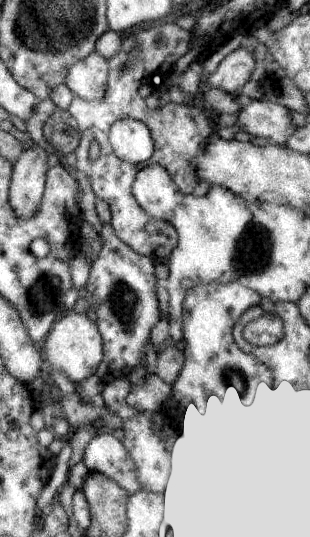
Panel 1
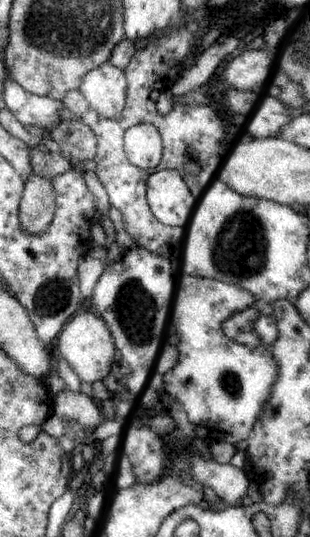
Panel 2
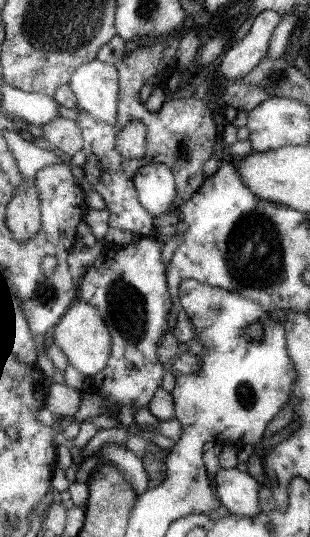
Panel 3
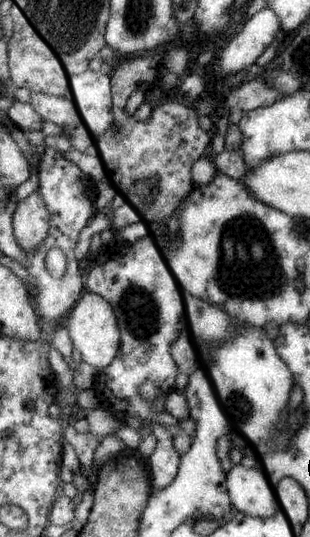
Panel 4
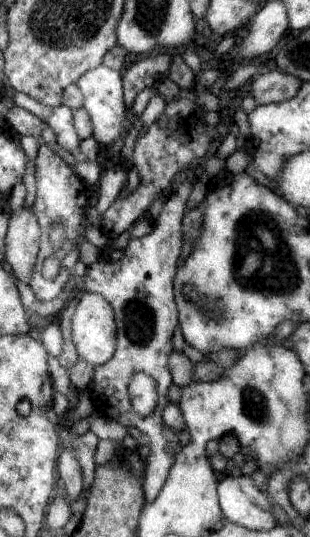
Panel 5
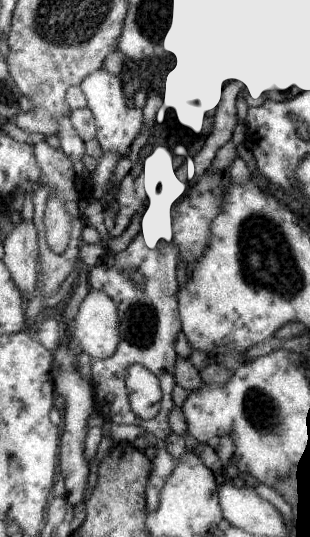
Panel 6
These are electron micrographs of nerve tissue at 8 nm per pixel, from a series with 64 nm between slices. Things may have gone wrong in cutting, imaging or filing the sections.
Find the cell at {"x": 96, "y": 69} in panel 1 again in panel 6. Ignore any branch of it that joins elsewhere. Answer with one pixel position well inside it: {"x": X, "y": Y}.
{"x": 120, "y": 123}

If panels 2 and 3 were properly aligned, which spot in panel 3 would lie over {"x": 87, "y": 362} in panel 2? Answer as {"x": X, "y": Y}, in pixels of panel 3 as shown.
{"x": 78, "y": 358}

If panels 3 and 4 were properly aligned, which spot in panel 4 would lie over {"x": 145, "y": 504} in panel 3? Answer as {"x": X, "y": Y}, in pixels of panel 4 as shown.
{"x": 154, "y": 499}

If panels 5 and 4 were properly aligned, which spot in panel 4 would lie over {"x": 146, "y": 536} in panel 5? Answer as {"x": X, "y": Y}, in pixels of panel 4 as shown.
{"x": 154, "y": 531}

